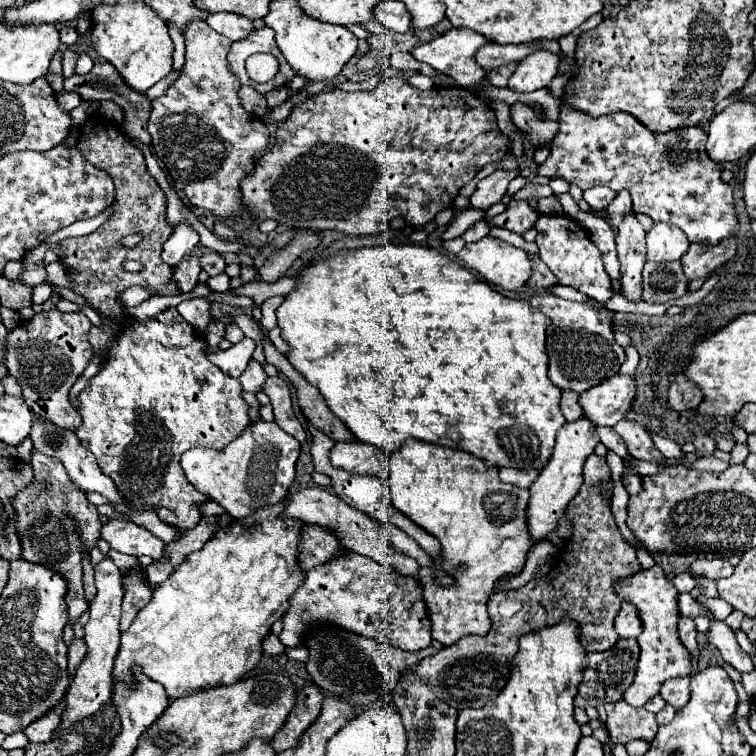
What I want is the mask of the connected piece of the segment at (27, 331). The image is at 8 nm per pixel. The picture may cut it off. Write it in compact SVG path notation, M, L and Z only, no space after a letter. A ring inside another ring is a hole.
M57 309L37 313L29 321L21 321L7 335L7 369L23 389L23 397L33 413L49 419L51 423L77 431L81 415L69 403L69 389L83 373L85 365L93 359L93 349L87 343L91 323L81 313L61 313Z

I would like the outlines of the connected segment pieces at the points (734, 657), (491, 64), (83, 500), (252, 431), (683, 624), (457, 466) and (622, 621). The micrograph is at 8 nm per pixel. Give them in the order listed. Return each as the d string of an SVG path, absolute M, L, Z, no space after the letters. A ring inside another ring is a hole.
M713 619L705 637L707 637L707 643L711 643L715 649L719 649L721 657L727 663L731 663L739 673L755 669L751 657L739 647L739 643L735 639L735 631L725 621Z
M541 39L541 43L521 43L517 47L513 47L513 45L497 47L497 43L489 43L477 51L475 61L479 63L479 67L485 69L485 73L489 73L511 61L521 61L539 49L549 49L553 53L559 53L559 43L557 43L557 39Z
M33 449L33 469L35 469L35 481L37 481L37 491L41 491L45 495L45 499L37 499L33 501L33 493L23 491L19 493L17 499L17 533L21 537L21 545L23 545L23 555L21 559L33 561L33 563L43 563L55 571L59 571L61 575L65 575L67 583L69 583L69 591L67 591L67 607L69 607L69 623L75 625L79 621L79 617L87 611L87 599L85 599L85 591L83 591L83 571L81 571L81 547L85 547L87 551L97 543L99 539L99 529L101 529L101 521L99 521L99 513L97 507L93 503L89 503L89 499L85 497L83 491L79 491L71 479L65 473L65 467L59 459L53 459L37 449ZM73 527L81 529L79 533L73 531Z
M251 423L241 437L237 437L223 451L217 449L189 449L181 457L181 467L189 481L219 503L231 517L245 519L261 507L269 507L285 499L293 479L295 461L299 457L299 441L285 433L277 423Z
M681 617L679 619L679 639L681 643L687 647L689 655L691 655L691 661L697 665L699 661L699 649L697 649L697 639L695 639L697 631L695 631L695 623L693 619L687 619L687 617Z
M407 439L399 451L395 451L389 459L389 497L395 509L405 513L411 521L415 521L425 531L433 533L443 547L443 561L435 563L437 569L447 571L455 577L455 585L449 589L439 587L433 581L433 569L419 569L419 579L423 587L423 597L429 609L429 619L433 623L433 639L441 641L443 645L453 645L457 639L469 633L485 635L489 631L489 615L487 615L487 601L493 593L493 585L501 575L511 575L521 571L525 563L525 555L533 545L527 533L527 515L525 507L529 501L527 489L507 485L499 481L499 467L489 469L483 459L477 459L471 453Z
M631 603L621 605L621 611L615 619L615 631L619 637L639 637L639 633L643 631L639 613Z

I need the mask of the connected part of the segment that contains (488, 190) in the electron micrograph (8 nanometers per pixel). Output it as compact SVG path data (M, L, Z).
M495 171L489 177L481 179L477 183L475 193L471 195L471 207L473 209L481 209L487 211L493 203L499 203L501 197L507 191L507 185L511 183L511 179L515 179L519 175L519 171Z

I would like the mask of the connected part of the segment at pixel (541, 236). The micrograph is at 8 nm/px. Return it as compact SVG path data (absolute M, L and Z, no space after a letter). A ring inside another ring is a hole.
M539 217L535 223L537 229L537 247L541 261L551 269L551 273L557 277L561 285L575 287L577 291L585 293L587 297L593 297L597 301L611 299L611 279L605 273L601 251L593 245L593 241L587 237L587 231L577 225L577 221L569 217Z

